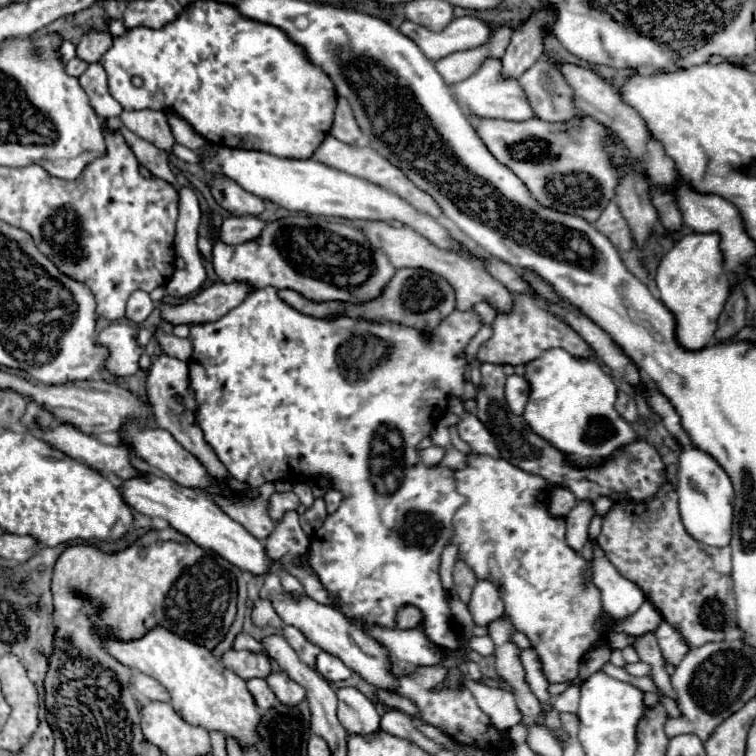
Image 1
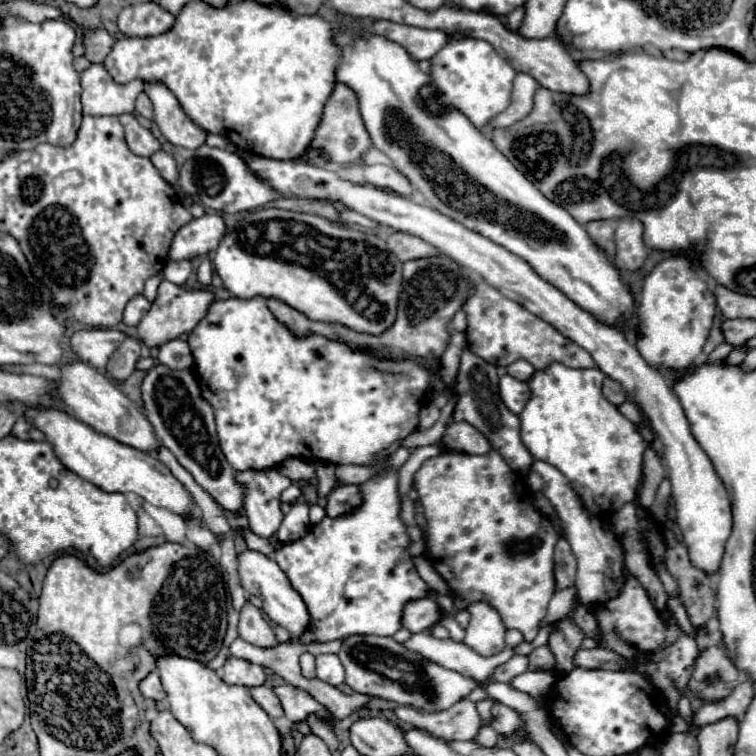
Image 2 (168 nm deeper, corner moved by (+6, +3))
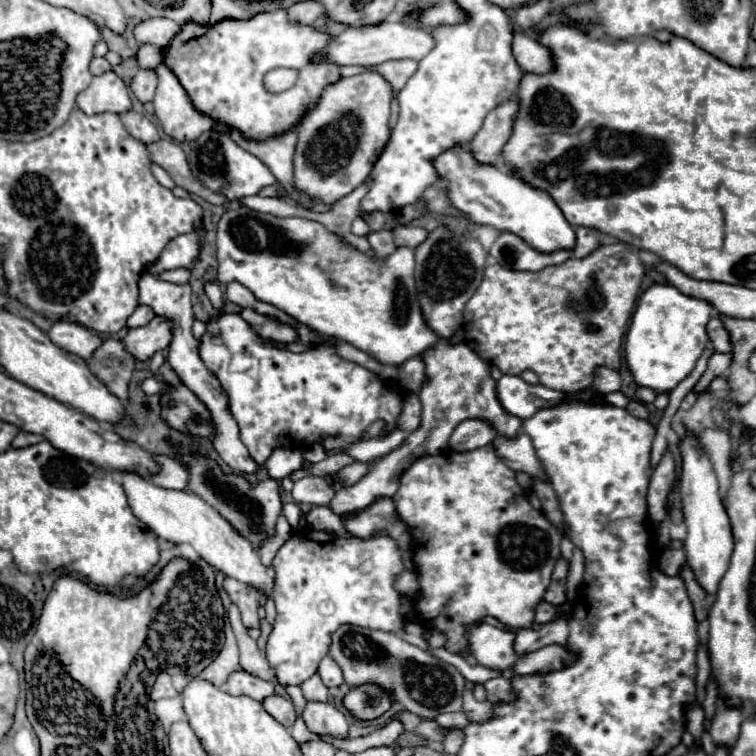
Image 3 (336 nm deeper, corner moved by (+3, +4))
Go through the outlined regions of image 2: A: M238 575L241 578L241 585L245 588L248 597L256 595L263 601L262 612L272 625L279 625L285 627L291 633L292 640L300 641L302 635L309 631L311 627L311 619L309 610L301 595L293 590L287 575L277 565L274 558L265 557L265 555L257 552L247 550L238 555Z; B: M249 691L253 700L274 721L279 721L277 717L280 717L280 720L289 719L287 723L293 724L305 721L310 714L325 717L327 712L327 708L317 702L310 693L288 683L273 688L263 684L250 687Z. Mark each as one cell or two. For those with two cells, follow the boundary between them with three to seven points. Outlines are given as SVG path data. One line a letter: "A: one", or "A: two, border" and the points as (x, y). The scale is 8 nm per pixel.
A: one
B: two, border (273, 688), (272, 691), (282, 707), (283, 718)

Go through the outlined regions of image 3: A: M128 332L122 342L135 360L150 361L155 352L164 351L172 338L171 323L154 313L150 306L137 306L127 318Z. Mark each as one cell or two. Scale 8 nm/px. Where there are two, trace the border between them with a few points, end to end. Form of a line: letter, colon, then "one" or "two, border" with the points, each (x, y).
A: two, border (156, 314), (148, 323), (128, 329)

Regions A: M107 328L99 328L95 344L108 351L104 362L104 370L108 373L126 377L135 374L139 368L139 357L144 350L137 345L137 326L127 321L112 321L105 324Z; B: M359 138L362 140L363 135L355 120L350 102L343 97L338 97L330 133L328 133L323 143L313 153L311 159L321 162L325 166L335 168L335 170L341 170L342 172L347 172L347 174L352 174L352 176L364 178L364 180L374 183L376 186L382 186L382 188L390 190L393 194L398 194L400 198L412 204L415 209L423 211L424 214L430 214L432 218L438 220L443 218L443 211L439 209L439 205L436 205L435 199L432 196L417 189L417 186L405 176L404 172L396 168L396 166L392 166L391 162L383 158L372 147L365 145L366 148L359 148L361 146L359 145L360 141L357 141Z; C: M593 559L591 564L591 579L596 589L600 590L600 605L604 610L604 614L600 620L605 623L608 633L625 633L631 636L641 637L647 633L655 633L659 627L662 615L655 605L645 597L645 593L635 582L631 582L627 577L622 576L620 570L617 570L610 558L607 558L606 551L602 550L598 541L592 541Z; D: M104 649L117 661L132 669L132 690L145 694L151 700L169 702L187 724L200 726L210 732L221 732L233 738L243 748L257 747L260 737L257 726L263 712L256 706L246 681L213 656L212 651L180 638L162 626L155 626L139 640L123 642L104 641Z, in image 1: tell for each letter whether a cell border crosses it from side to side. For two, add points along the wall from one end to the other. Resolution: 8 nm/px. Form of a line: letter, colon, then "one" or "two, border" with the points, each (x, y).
A: one
B: two, border (330, 132), (332, 136), (341, 141), (348, 144), (358, 144)
C: two, border (645, 598), (630, 616), (616, 618), (608, 612), (604, 613)
D: two, border (135, 672), (143, 672), (154, 677), (169, 694)

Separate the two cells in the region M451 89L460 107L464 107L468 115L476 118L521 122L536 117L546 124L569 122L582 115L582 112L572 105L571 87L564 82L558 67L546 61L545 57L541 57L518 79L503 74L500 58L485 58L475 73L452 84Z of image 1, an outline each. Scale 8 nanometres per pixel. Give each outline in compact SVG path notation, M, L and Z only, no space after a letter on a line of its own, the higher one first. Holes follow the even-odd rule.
M485 58L475 73L461 82L452 84L451 89L456 101L460 103L460 107L464 107L468 115L476 118L521 122L536 117L532 113L531 105L528 105L527 95L524 94L518 79L503 74L500 58Z
M541 57L518 78L527 95L528 105L537 119L546 122L569 122L582 112L572 105L572 91L554 63Z

